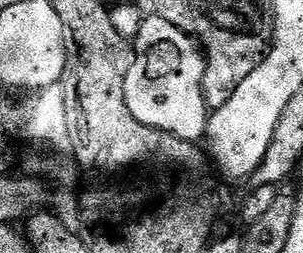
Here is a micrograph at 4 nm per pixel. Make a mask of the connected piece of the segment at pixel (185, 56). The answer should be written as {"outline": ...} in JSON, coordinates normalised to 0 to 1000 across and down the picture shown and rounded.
{"outline":[[[518,63],[472,67],[469,107],[439,170],[442,249],[416,304],[409,364],[422,427],[436,427],[436,458],[449,458],[462,490],[578,530],[611,561],[650,565],[677,534],[686,462],[680,387],[667,375],[667,292],[680,281],[680,249],[670,202],[640,186],[644,154],[627,154],[587,99],[584,83],[558,87]]]}

